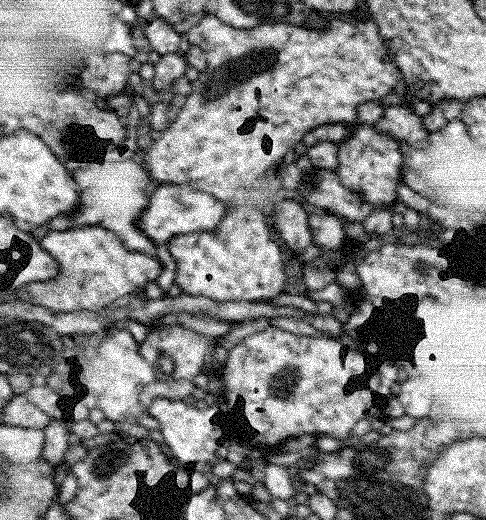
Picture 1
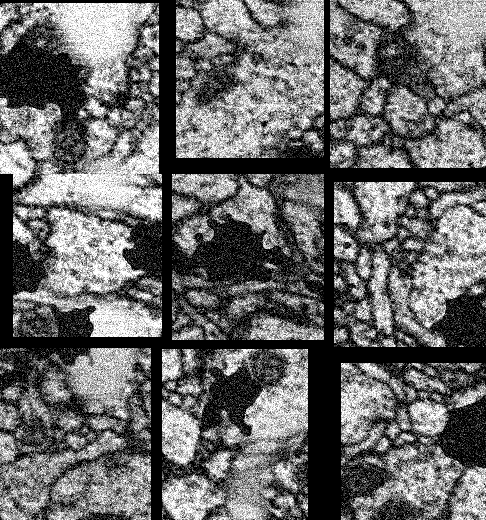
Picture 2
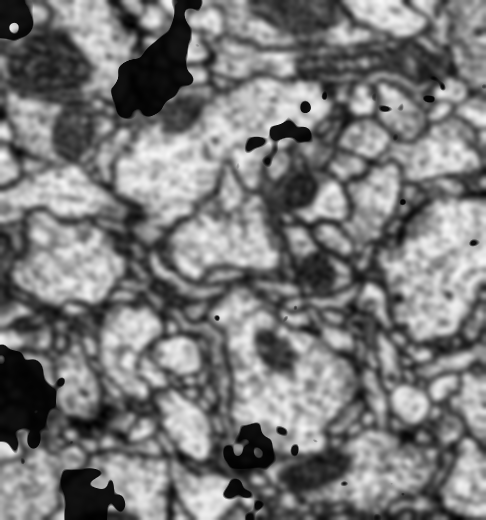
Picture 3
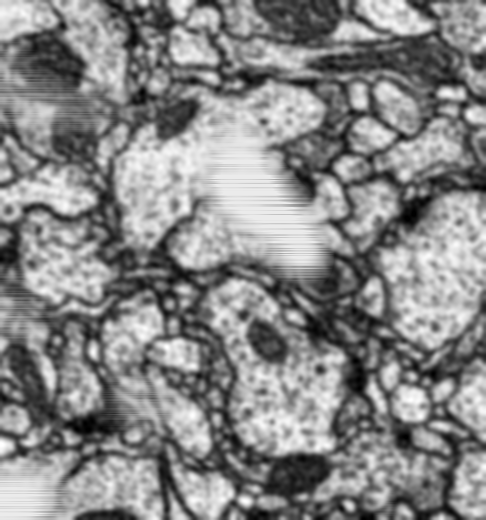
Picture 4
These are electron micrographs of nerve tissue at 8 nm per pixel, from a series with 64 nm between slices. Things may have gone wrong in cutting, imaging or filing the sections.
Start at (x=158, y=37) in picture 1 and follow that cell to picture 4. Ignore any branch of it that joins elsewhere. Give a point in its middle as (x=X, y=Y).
(x=187, y=50)

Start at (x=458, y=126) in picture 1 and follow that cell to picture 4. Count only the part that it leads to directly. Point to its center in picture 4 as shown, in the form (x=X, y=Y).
(x=443, y=147)

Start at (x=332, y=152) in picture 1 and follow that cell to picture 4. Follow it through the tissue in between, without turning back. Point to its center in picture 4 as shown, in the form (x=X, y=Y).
(x=351, y=168)

